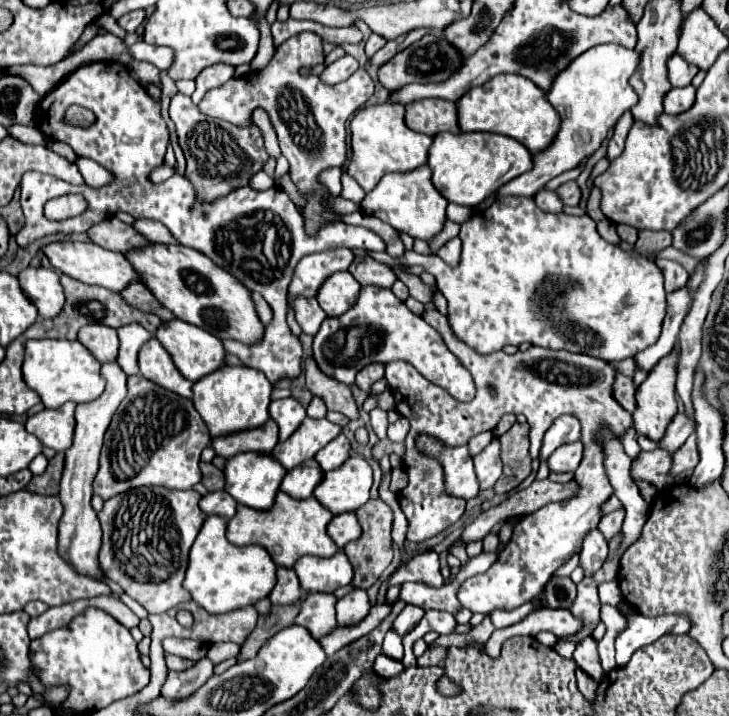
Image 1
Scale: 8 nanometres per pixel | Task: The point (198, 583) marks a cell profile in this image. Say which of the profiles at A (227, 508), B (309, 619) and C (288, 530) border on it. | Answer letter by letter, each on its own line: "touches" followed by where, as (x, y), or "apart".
A: touches (218, 516)
B: apart
C: touches (248, 545)

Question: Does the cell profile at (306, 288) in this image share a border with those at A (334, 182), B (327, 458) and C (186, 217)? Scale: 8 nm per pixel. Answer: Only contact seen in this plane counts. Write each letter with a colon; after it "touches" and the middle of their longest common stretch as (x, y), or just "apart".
A: apart
B: apart
C: touches (309, 254)

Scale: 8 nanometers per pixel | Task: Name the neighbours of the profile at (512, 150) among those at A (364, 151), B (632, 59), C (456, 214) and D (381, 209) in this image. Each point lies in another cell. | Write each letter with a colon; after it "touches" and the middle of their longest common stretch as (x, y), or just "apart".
A: touches (428, 149)
B: touches (519, 175)
C: touches (461, 205)
D: touches (435, 186)

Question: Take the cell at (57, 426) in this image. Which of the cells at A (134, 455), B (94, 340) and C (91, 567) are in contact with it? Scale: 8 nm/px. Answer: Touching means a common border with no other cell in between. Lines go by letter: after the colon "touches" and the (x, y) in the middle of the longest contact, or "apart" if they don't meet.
A: apart
B: apart
C: touches (74, 429)

